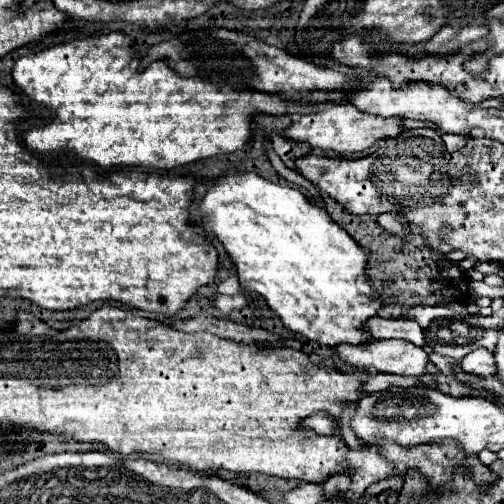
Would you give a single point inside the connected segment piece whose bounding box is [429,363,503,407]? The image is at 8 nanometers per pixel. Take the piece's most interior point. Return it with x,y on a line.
448,385

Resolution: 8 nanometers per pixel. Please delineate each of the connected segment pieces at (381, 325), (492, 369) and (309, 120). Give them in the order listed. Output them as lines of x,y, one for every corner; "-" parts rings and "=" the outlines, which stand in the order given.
373,317
365,323
365,329
369,329
369,335
373,335
377,339
405,339
405,341
411,341
413,345
419,345
419,347
427,345
421,325
411,319
=
487,349
471,351
467,357
461,359
461,367
465,373
471,373
475,377
497,377
499,379
495,357
=
337,103
337,105
333,105
331,109
325,109
325,111
311,113
311,115
301,115
301,119
291,123
291,127
285,131
285,135
293,137
295,141
305,141
313,149
321,149
321,151
357,153
357,151
369,149
377,139
397,137
403,131
405,131
405,127
401,125
401,117
385,119
385,117
363,113
363,111
359,111
357,107
353,107
349,103

